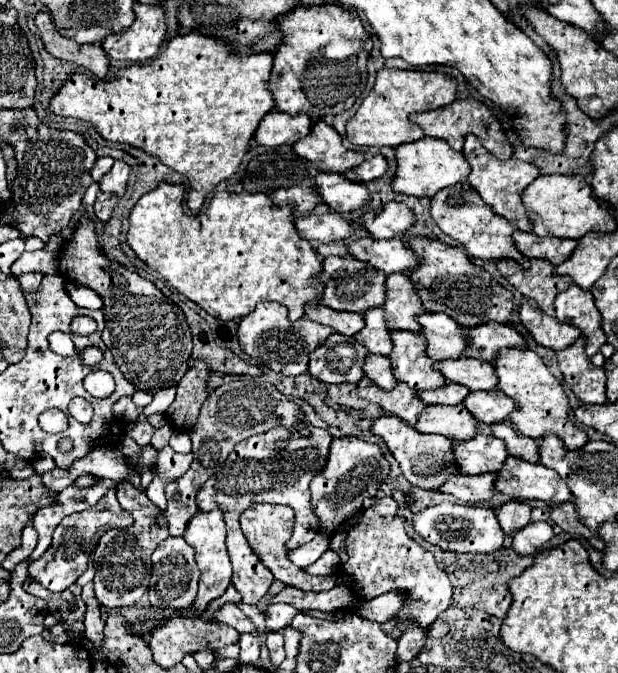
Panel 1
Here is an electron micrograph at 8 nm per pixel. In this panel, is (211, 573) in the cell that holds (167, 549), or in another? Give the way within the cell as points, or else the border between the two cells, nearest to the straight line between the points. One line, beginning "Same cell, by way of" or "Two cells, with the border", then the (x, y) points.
Two cells, with the border (183, 536), (184, 540), (194, 548), (196, 564), (198, 564), (201, 572), (194, 610), (184, 612)

